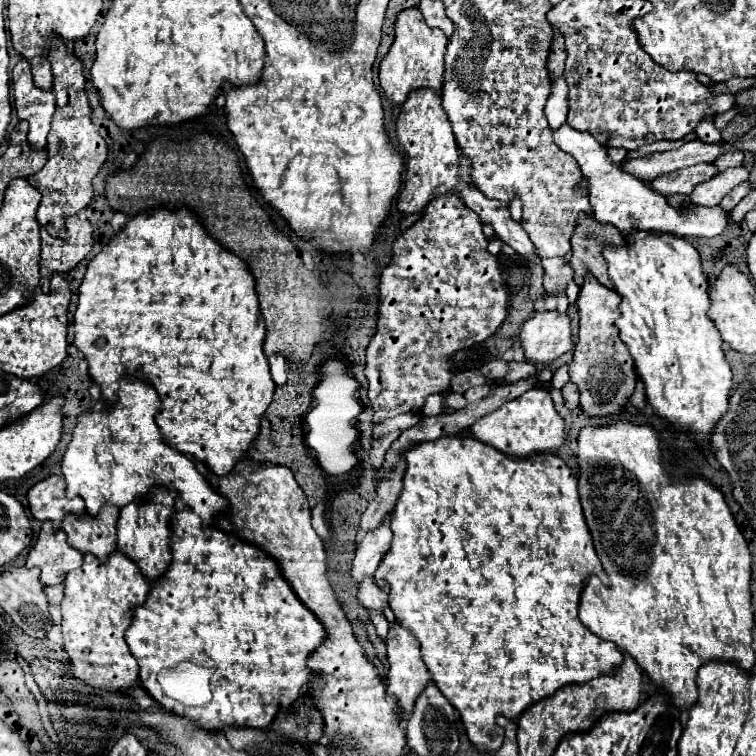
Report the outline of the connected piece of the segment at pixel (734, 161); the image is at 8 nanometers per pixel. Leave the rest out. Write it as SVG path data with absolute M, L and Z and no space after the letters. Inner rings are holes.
M734 151L734 153L724 153L720 159L714 161L714 165L720 169L720 171L726 171L730 167L740 167L744 161L744 155L740 151Z

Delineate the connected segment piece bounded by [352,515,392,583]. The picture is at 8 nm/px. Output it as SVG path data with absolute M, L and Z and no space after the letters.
M386 515L382 523L364 535L364 539L358 543L356 557L352 563L352 577L356 583L360 583L364 577L372 577L378 565L382 563L384 555L390 549L392 541L392 529L390 529L390 517Z

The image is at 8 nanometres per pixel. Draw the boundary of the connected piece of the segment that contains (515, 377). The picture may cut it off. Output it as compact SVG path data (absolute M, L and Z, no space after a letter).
M510 361L508 364L509 370L504 377L505 382L516 382L520 379L526 379L526 377L530 377L530 375L537 372L535 366L528 362Z

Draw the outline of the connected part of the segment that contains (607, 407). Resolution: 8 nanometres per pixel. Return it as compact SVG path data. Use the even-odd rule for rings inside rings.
M588 275L588 279L584 281L584 285L580 289L580 295L578 295L580 337L578 337L578 343L574 347L574 359L570 363L570 381L580 391L580 409L586 417L618 415L620 411L626 409L628 399L634 395L636 371L634 371L634 363L632 363L632 357L630 357L630 351L628 351L626 343L618 337L618 327L616 327L616 319L620 317L618 305L620 305L620 295L616 291L606 289L592 275Z

